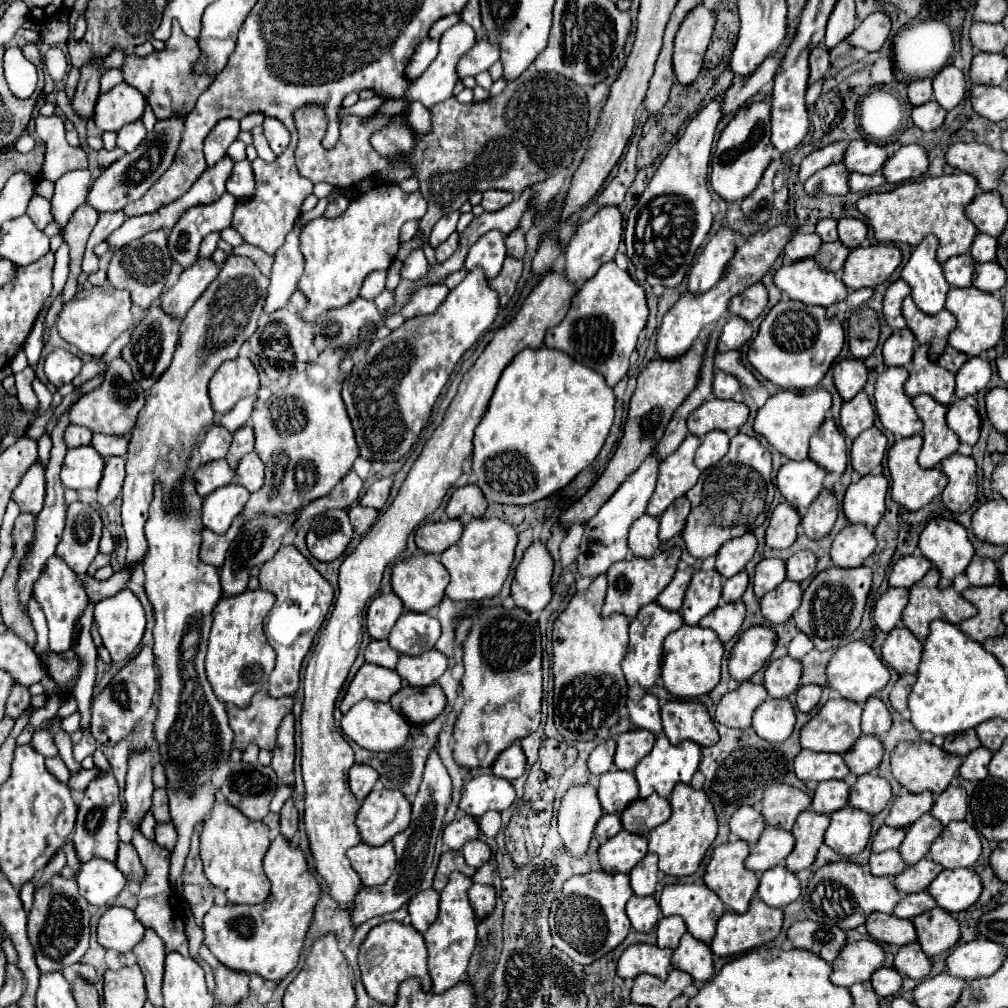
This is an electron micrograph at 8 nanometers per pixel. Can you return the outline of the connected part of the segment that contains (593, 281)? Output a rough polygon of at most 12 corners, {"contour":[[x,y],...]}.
{"contour":[[614,262],[546,332],[614,388],[646,326],[644,290]]}

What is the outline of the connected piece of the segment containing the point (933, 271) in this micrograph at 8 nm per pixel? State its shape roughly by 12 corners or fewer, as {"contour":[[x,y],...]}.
{"contour":[[936,236],[914,248],[900,272],[914,304],[938,314],[950,290]]}

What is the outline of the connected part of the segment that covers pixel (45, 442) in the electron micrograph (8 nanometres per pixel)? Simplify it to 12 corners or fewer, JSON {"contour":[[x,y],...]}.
{"contour":[[50,436],[38,438],[38,460],[42,464],[50,458]]}

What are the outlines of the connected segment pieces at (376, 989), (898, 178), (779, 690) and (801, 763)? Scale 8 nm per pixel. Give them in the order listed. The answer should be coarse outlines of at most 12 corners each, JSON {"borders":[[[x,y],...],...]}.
{"borders":[[[402,922],[372,928],[358,954],[368,996],[388,1006],[418,978],[430,990],[422,934]],[[908,144],[882,166],[886,182],[920,178],[928,168],[928,152]],[[790,656],[764,672],[770,698],[786,698],[800,686],[802,664]],[[802,750],[794,760],[804,782],[850,774],[840,754]]]}

